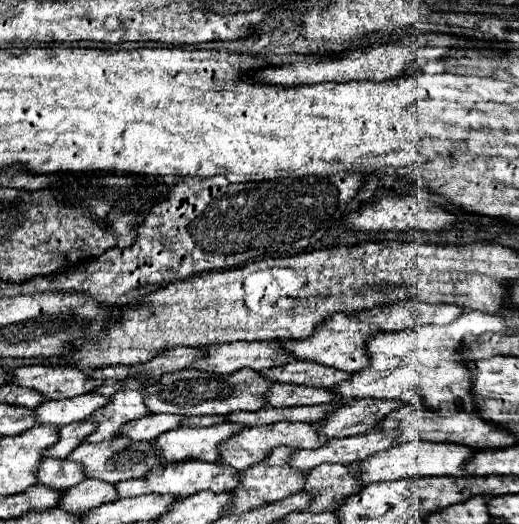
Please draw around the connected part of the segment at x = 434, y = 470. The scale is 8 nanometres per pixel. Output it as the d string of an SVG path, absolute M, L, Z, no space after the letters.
M404 442L398 446L392 446L390 450L378 452L366 460L362 460L358 466L358 478L364 484L372 482L395 481L411 477L439 477L439 476L464 476L462 466L468 462L470 454L474 450L468 450L466 446L454 446L454 444L436 444L436 442Z

